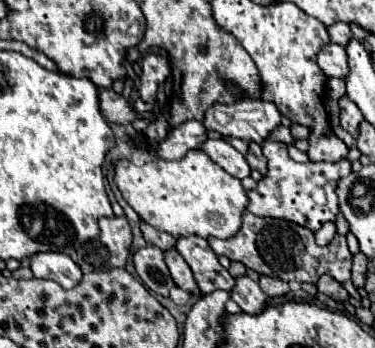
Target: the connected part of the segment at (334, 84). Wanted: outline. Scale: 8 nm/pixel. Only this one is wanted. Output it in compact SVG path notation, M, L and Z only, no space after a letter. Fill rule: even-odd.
M330 78L327 83L327 98L338 100L346 93L346 85L343 79Z

